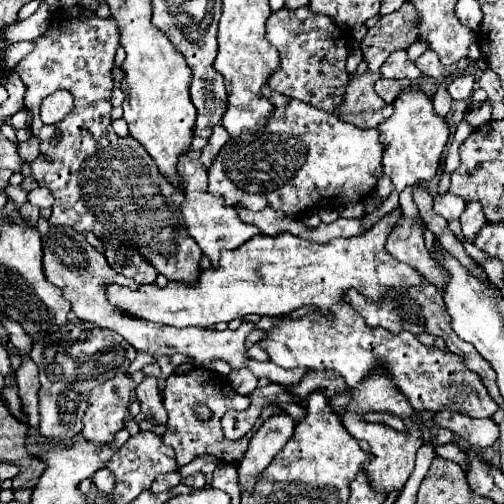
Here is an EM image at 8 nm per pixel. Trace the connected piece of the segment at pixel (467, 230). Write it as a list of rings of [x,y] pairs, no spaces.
[[[477,202],[467,204],[467,208],[459,220],[461,220],[461,230],[463,230],[463,236],[467,242],[473,242],[473,236],[477,236],[477,232],[487,224],[487,220],[481,212],[481,204],[477,204]]]

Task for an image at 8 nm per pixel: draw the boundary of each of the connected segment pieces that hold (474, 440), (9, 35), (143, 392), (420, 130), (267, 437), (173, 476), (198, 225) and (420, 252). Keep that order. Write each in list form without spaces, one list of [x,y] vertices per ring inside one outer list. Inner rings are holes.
[[[437,412],[435,422],[443,428],[453,430],[459,438],[479,448],[493,446],[499,440],[499,426],[493,420],[473,420],[457,412]]]
[[[43,2],[41,8],[29,16],[27,20],[21,20],[19,24],[13,24],[5,30],[3,38],[7,40],[7,44],[15,44],[21,40],[37,40],[37,36],[43,36],[45,30],[49,28],[49,6]]]
[[[147,376],[137,388],[135,388],[137,400],[141,402],[141,412],[147,414],[149,418],[153,418],[159,426],[167,424],[167,412],[163,408],[163,400],[161,394],[157,390],[157,378]]]
[[[409,88],[409,90],[401,92],[399,98],[393,102],[393,108],[395,108],[395,112],[389,116],[389,120],[379,124],[381,138],[385,138],[385,144],[387,144],[385,154],[383,154],[383,172],[385,172],[385,176],[391,178],[393,192],[385,200],[381,210],[377,210],[373,214],[373,222],[379,216],[395,210],[397,196],[399,196],[399,192],[403,192],[405,186],[429,182],[437,174],[441,152],[449,138],[449,128],[447,128],[445,120],[435,114],[431,100],[421,90]]]
[[[285,412],[279,416],[273,416],[273,420],[263,422],[263,426],[249,440],[249,450],[237,466],[241,492],[251,492],[255,488],[261,472],[291,440],[293,432],[295,432],[295,422]]]
[[[175,471],[167,474],[160,474],[152,483],[150,491],[153,493],[168,491],[170,488],[180,484],[182,479],[183,477]]]
[[[181,156],[177,170],[179,170],[179,174],[185,182],[185,202],[181,204],[181,212],[183,212],[187,232],[191,234],[191,238],[195,238],[195,242],[199,244],[199,248],[211,260],[213,266],[219,264],[219,252],[221,250],[235,250],[237,244],[245,244],[253,236],[261,234],[257,226],[245,224],[243,220],[239,220],[235,208],[229,208],[225,204],[225,200],[209,194],[209,190],[207,190],[207,170],[201,168],[199,160],[191,160],[189,156]]]
[[[405,218],[399,220],[397,228],[389,234],[385,250],[397,258],[399,262],[405,262],[419,270],[431,284],[437,286],[437,290],[443,294],[445,290],[445,272],[441,272],[441,264],[433,260],[429,250],[423,242],[423,232],[417,224],[405,222]]]

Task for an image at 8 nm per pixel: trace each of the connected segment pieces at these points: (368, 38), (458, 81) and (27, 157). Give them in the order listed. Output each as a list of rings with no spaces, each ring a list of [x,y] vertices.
[[[405,2],[401,10],[381,16],[381,20],[371,26],[361,40],[363,60],[367,62],[367,72],[379,72],[381,64],[395,50],[407,50],[417,40],[417,12],[411,2]]]
[[[465,74],[461,78],[455,78],[449,84],[449,92],[451,92],[453,100],[467,100],[471,96],[471,92],[473,92],[473,76]]]
[[[29,138],[27,142],[19,142],[17,148],[19,148],[21,160],[25,160],[25,162],[33,162],[39,156],[39,140],[35,140],[35,138]]]

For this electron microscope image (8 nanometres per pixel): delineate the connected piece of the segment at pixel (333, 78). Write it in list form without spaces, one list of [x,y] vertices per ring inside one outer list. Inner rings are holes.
[[[307,6],[297,10],[283,8],[281,12],[271,14],[267,22],[267,40],[277,48],[281,64],[267,84],[287,98],[297,98],[309,106],[331,112],[343,102],[343,92],[349,84],[349,72],[345,70],[347,48],[344,36],[344,28],[342,31],[323,14],[313,14]]]

